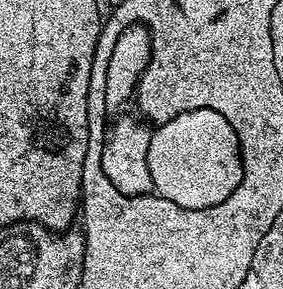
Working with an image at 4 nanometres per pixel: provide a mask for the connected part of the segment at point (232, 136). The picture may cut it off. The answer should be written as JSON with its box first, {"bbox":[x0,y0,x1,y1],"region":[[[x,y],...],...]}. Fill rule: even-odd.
{"bbox":[149,109,244,210],"region":[[[191,109],[160,123],[151,133],[149,172],[152,189],[160,198],[186,210],[204,210],[223,203],[237,190],[244,176],[240,142],[233,126],[215,109]]]}

